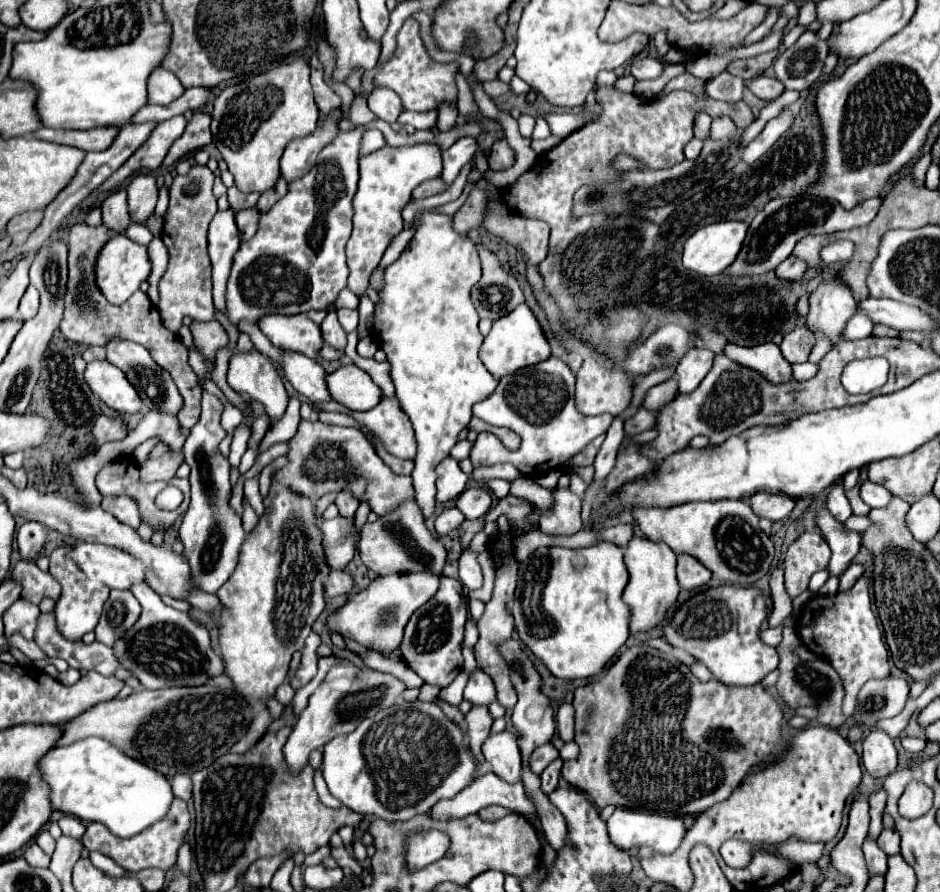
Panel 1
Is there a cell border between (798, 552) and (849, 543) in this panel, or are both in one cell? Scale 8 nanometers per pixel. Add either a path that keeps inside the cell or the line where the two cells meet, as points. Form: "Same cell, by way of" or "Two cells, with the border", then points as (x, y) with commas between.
Two cells, with the border (815, 513), (815, 523), (833, 552), (826, 569)

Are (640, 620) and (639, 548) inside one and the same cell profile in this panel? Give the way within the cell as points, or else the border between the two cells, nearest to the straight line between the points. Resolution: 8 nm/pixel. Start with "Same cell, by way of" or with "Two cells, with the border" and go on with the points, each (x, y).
Same cell, by way of (638, 584)

